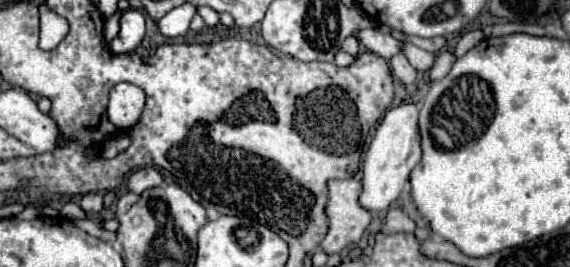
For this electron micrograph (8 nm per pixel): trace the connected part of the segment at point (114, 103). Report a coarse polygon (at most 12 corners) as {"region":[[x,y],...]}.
{"region":[[120,82],[110,92],[108,118],[130,128],[144,110],[142,88]]}

